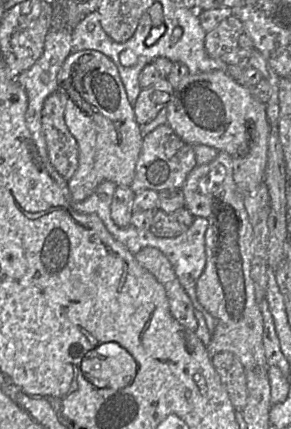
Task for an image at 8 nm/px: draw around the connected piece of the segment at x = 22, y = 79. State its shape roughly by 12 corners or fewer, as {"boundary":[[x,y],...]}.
{"boundary":[[52,26],[38,60],[16,81],[28,97],[26,124],[36,145],[46,98],[72,53],[71,31]]}

